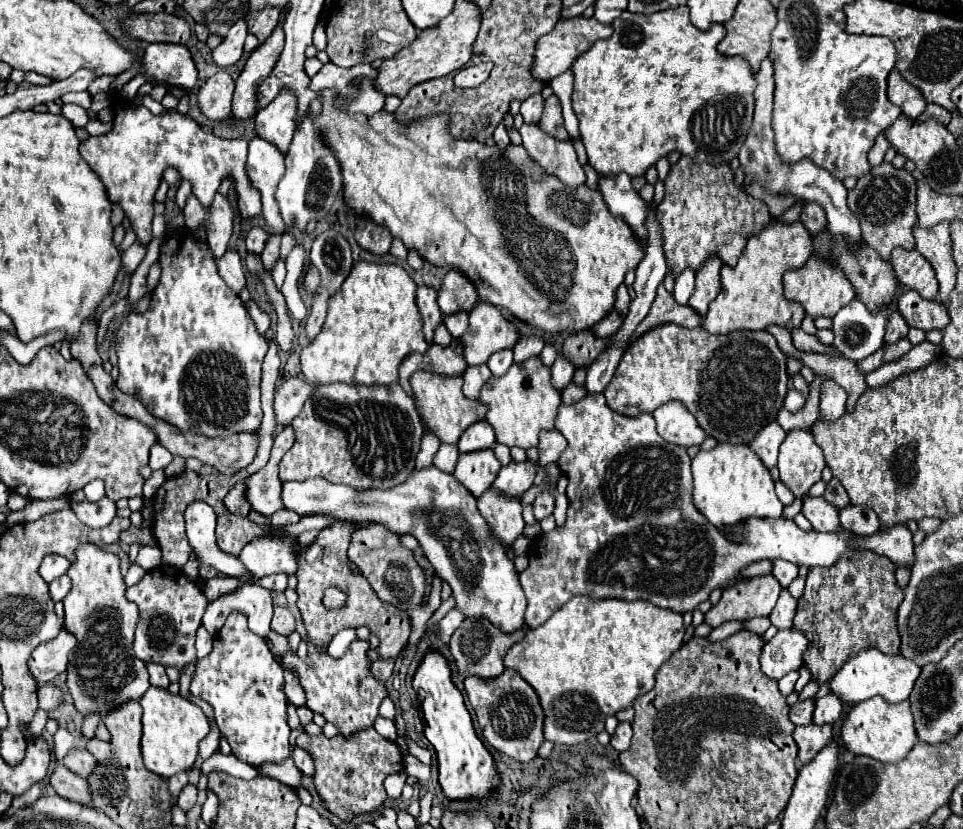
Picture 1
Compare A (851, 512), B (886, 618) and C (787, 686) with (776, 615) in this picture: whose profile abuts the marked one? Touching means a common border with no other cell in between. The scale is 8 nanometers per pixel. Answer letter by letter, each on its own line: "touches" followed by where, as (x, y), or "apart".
A: apart
B: touches (796, 612)
C: apart

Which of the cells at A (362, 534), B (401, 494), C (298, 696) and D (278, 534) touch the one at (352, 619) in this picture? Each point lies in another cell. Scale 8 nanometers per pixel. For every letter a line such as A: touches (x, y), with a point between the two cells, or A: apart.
A: touches (368, 579)
B: touches (348, 520)
C: apart
D: touches (298, 561)

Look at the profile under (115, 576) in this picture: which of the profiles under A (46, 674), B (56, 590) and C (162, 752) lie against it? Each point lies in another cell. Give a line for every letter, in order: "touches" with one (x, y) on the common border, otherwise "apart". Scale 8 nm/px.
A: touches (73, 648)
B: touches (70, 587)
C: touches (145, 692)

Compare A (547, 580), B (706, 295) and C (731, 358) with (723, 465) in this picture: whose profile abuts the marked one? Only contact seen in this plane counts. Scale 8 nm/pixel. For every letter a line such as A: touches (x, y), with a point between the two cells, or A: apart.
A: touches (696, 505)
B: apart
C: touches (734, 442)

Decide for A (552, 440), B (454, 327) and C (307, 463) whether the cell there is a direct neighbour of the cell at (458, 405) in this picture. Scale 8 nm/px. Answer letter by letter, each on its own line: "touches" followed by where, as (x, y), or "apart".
A: apart
B: apart
C: touches (418, 413)

